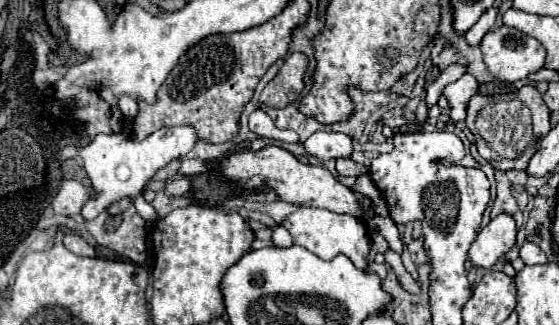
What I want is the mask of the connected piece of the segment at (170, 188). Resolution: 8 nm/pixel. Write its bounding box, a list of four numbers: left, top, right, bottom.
[165,178,191,196]

